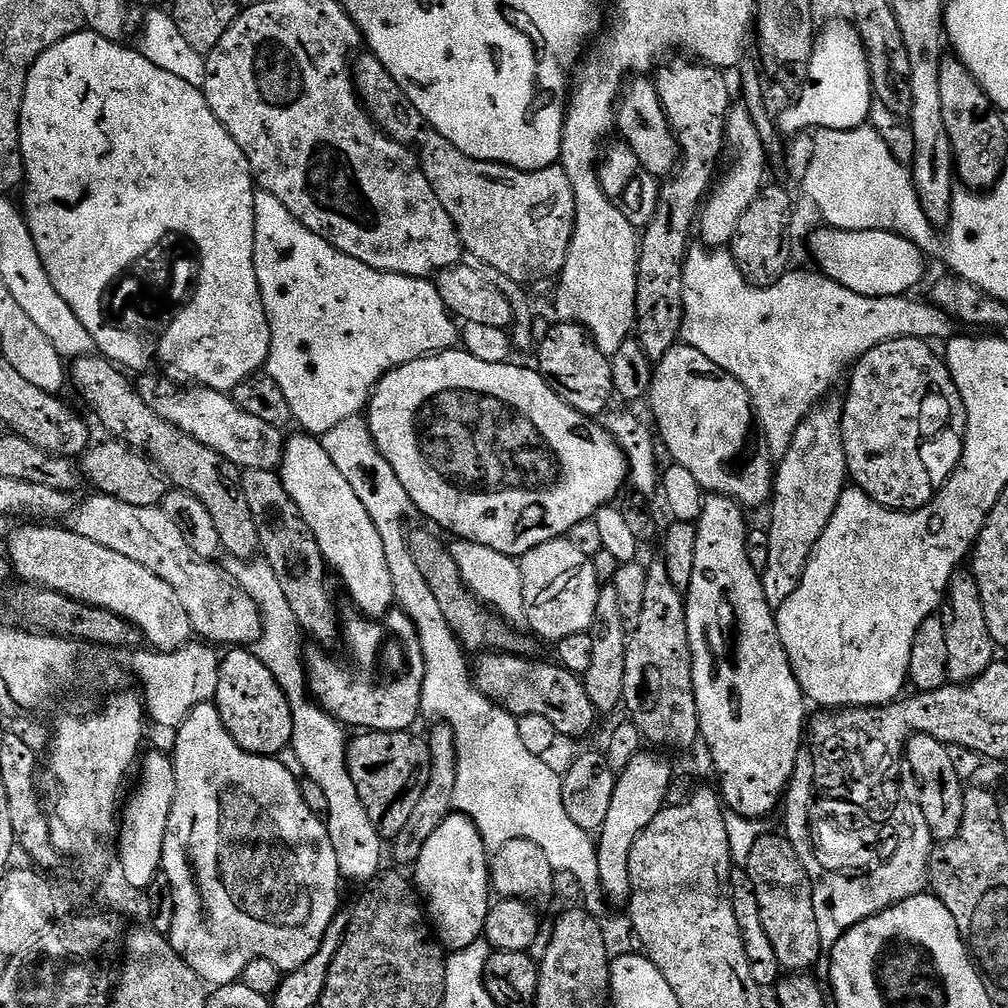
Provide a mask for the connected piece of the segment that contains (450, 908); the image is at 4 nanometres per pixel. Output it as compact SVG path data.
M449 814L420 847L420 857L414 861L414 888L426 909L427 919L437 941L449 953L471 948L484 935L485 913L464 912L464 900L480 900L490 892L490 856L480 831L466 816Z

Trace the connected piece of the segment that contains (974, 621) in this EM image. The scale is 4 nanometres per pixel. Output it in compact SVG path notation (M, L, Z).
M957 570L952 574L952 581L949 584L948 604L952 606L952 618L944 627L946 634L946 654L948 679L953 684L971 683L974 677L980 676L992 663L992 643L989 638L989 628L986 626L984 607L981 604L980 591L977 582L971 571Z

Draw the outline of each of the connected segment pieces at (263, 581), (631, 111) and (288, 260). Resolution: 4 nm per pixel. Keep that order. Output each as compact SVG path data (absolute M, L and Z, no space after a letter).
M92 494L89 500L84 500L81 504L79 501L71 514L66 517L66 524L71 531L77 532L82 538L90 538L90 542L98 542L98 546L106 546L106 550L114 550L126 558L131 558L132 561L138 562L138 566L146 566L146 570L150 570L150 574L162 578L162 582L169 584L174 590L174 594L178 594L178 602L182 602L182 610L186 610L186 618L190 618L193 633L209 645L252 646L258 636L258 612L254 608L253 602L260 607L260 624L264 629L260 632L260 645L255 645L254 651L266 666L266 670L270 670L270 674L274 674L274 682L278 682L278 686L288 699L292 715L290 748L291 751L296 751L296 760L304 767L303 775L309 780L318 782L318 786L326 794L328 837L334 846L334 854L338 854L341 877L348 879L349 876L352 880L371 881L381 871L380 847L382 847L382 841L376 833L376 827L370 822L370 818L362 806L362 798L358 798L358 792L354 790L354 784L348 773L345 729L339 720L334 719L329 712L325 712L316 703L315 699L310 698L306 664L303 659L300 661L300 640L302 641L300 624L294 618L294 610L290 610L290 602L286 602L286 594L282 594L282 590L278 586L278 578L272 567L268 565L267 560L256 558L251 562L240 562L235 565L236 580L240 583L240 589L220 570L216 562L202 560L194 554L194 550L190 550L186 538L182 538L182 530L178 530L178 526L174 526L174 522L170 522L163 507L130 506L113 496Z
M651 79L636 80L625 92L623 89L614 124L618 132L620 128L620 136L624 139L621 141L636 155L640 165L649 174L657 178L668 178L677 171L680 145L677 144L676 135L668 125L662 102L656 93L656 85Z
M257 191L254 198L254 218L256 219L254 266L258 274L258 286L262 294L266 318L272 331L272 345L268 351L266 374L270 378L274 378L274 382L278 382L278 390L282 390L282 394L286 394L286 402L290 402L293 421L297 425L300 423L304 427L301 429L307 435L322 438L334 426L338 426L338 422L342 422L351 416L361 415L365 411L376 385L393 368L398 368L401 364L408 364L412 360L423 360L425 356L431 356L437 352L446 352L457 347L456 328L452 325L454 323L453 317L445 308L439 291L433 285L431 288L427 279L413 276L394 276L388 272L378 272L362 262L342 254L334 246L330 246L330 242L326 242L318 234L314 234L309 228L302 226L302 222L294 219L290 210L286 210L286 206L282 206L282 202L278 202L278 198L274 198L274 194L269 192Z

